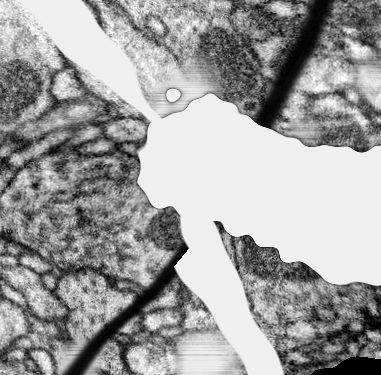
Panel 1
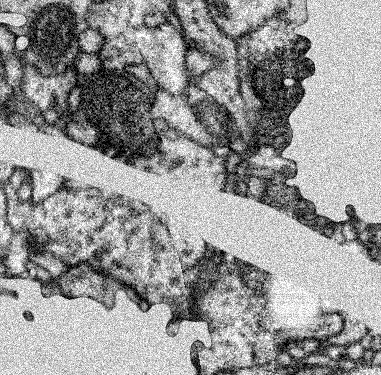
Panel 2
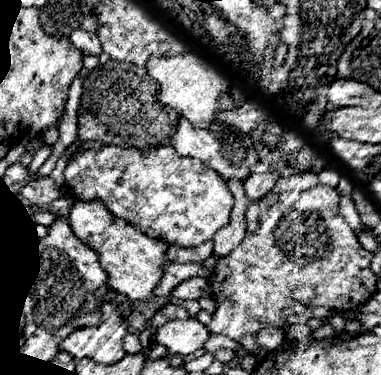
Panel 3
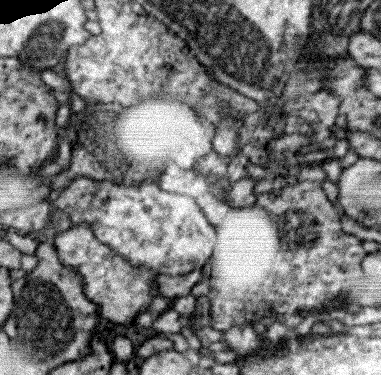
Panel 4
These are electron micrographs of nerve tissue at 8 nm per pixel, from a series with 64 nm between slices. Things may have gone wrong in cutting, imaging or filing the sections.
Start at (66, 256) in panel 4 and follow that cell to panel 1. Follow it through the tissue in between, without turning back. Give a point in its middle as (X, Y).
(99, 321)

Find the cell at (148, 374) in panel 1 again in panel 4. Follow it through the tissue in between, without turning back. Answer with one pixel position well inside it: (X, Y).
(170, 368)

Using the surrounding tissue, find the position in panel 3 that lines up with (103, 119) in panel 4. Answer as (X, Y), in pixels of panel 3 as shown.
(121, 83)

